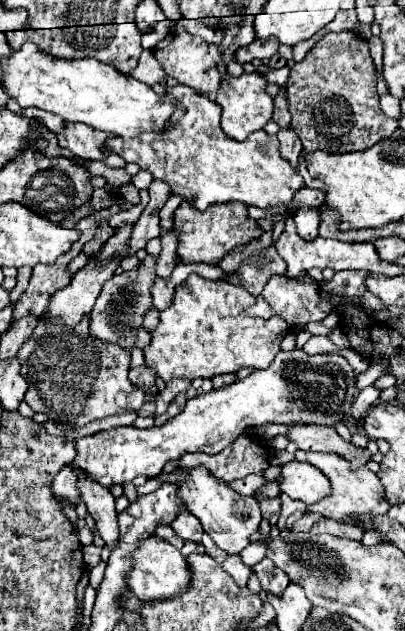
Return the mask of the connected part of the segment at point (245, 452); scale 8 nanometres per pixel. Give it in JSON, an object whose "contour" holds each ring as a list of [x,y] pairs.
{"contour":[[[241,434],[229,448],[221,450],[215,456],[209,454],[189,454],[181,456],[181,466],[203,466],[215,478],[231,482],[245,478],[249,474],[263,474],[269,468],[271,450],[255,436]]]}

